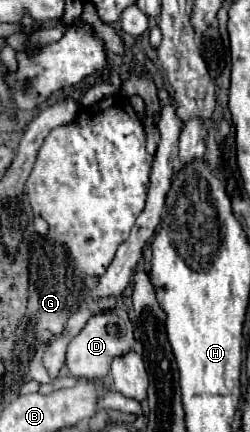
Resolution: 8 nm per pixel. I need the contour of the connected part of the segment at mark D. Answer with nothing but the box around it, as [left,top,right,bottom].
[67,308,133,380]

